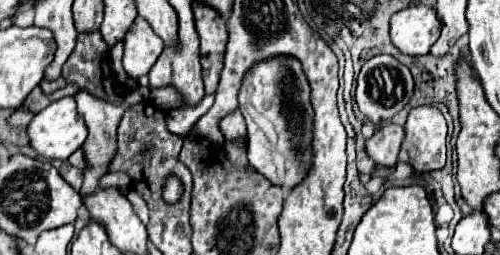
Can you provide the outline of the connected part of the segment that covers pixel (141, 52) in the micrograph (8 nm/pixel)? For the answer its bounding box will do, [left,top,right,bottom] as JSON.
[123,16,164,80]

